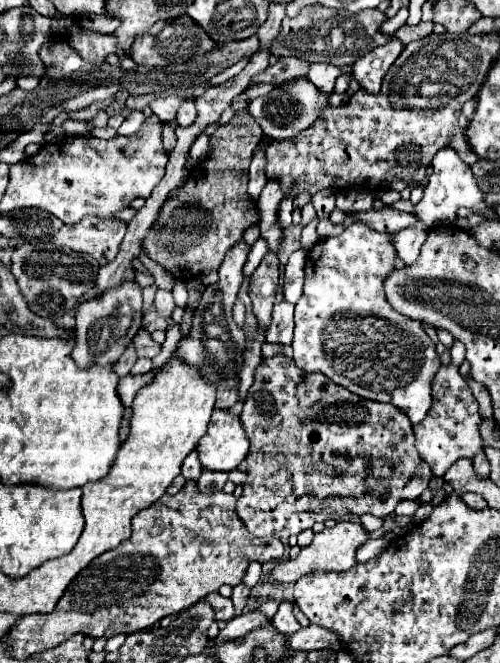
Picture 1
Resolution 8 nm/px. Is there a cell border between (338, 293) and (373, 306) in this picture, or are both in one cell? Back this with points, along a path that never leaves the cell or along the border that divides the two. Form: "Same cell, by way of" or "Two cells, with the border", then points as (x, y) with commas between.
Same cell, by way of (342, 302)

